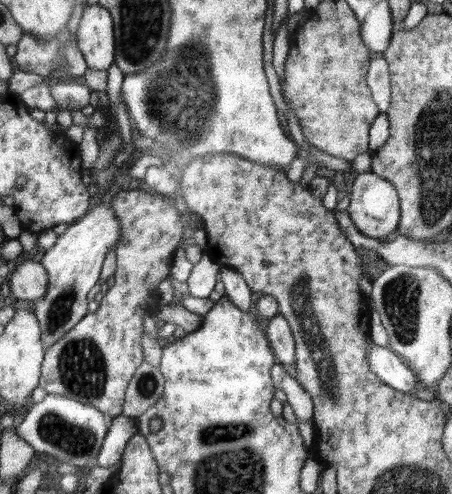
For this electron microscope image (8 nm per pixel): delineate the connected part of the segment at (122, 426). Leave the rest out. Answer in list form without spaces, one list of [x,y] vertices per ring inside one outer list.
[[[117,415],[112,418],[110,429],[105,435],[100,453],[97,453],[98,467],[111,467],[123,458],[128,440],[138,434],[137,418]]]

